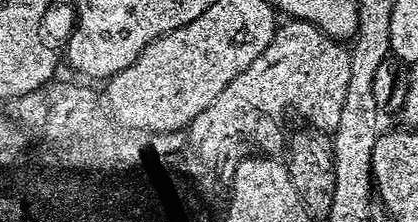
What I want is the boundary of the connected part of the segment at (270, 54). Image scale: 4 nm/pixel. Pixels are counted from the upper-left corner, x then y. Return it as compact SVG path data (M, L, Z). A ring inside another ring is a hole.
M295 19L286 21L283 27L281 24L268 49L264 49L264 53L260 53L260 57L234 80L244 95L274 95L276 109L280 107L287 116L295 111L312 126L332 133L336 125L340 125L340 109L344 105L344 89L348 89L349 72L350 53L341 42L323 33L316 25Z

